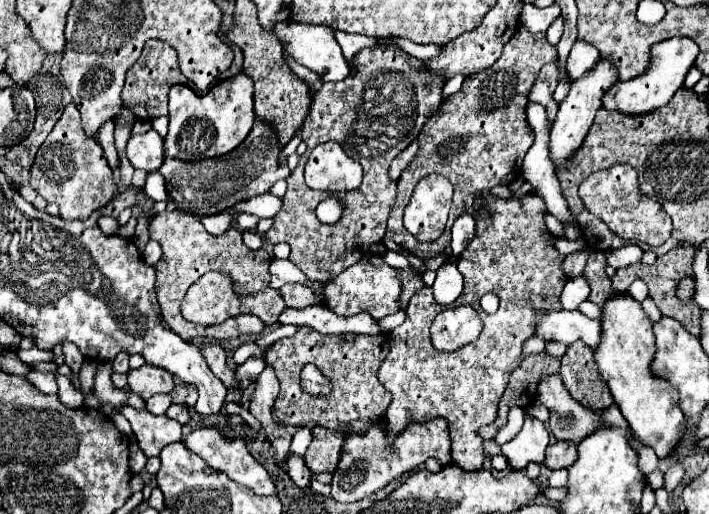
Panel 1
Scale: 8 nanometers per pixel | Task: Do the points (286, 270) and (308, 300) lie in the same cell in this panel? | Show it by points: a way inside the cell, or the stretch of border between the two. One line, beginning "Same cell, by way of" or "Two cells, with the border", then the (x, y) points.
Two cells, with the border (280, 291), (280, 289), (285, 284), (302, 284), (302, 286), (308, 286), (309, 288), (311, 288), (311, 290), (313, 290), (315, 294)

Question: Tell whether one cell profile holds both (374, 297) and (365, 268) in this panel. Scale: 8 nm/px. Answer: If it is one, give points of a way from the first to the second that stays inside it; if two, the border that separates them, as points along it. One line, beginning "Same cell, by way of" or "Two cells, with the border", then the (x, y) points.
Same cell, by way of (377, 278)

